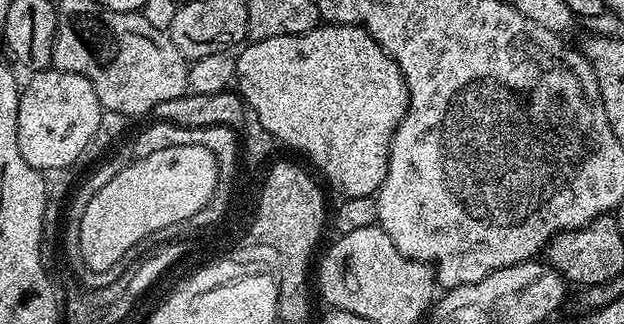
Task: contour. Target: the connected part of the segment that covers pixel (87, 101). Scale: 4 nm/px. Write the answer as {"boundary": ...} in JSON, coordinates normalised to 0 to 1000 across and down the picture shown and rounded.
{"boundary":[[[72,216],[46,238],[32,290],[26,367],[29,463],[48,512],[66,531],[87,515],[115,519],[157,395],[163,349],[157,290],[138,241],[117,222]]]}

